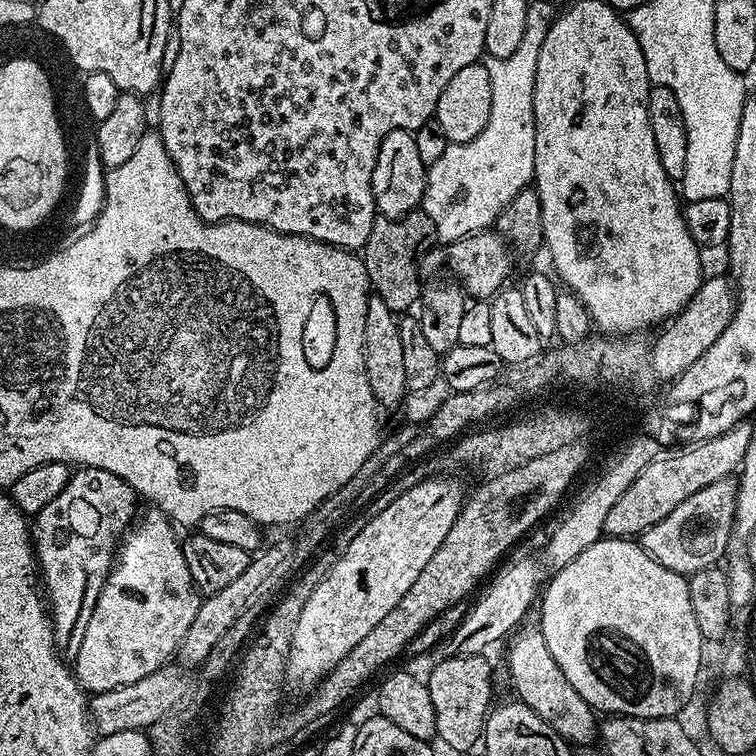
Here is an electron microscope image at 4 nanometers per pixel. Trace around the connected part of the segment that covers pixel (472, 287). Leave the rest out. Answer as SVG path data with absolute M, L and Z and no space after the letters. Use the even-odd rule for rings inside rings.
M495 230L475 232L461 240L449 240L434 247L422 258L421 273L440 272L445 268L448 272L456 272L455 279L460 288L472 300L491 301L492 297L505 287L508 275L512 272L513 249L507 240Z

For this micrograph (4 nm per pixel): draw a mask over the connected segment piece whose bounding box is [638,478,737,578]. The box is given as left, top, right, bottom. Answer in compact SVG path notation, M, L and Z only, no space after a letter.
M729 478L710 486L702 486L698 494L690 494L682 506L674 506L662 522L650 526L638 537L641 546L666 570L674 570L679 576L689 577L693 572L719 565L725 559L732 533L736 509L737 481Z

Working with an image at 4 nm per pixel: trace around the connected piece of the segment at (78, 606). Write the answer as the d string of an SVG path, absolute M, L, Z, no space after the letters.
M77 467L66 490L34 517L30 535L36 549L36 563L42 573L42 588L52 617L52 629L61 656L74 658L90 614L102 594L102 586L114 567L124 533L137 519L136 491L110 470Z

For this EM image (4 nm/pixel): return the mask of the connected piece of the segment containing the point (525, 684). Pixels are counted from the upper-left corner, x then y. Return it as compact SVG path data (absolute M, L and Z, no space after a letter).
M535 627L527 628L513 635L510 640L512 646L508 656L508 672L516 687L515 695L521 704L530 706L534 714L542 718L542 722L549 724L569 744L591 745L598 736L597 713L585 702L582 694L578 694L578 690L566 682L566 674L562 674L558 662L554 662L554 654L550 654L550 646L546 646L544 635Z

